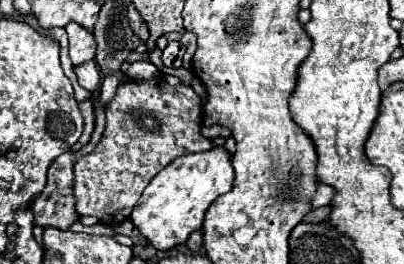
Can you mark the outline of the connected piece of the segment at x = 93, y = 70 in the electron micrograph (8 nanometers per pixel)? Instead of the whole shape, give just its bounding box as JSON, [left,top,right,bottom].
[74,62,102,94]

